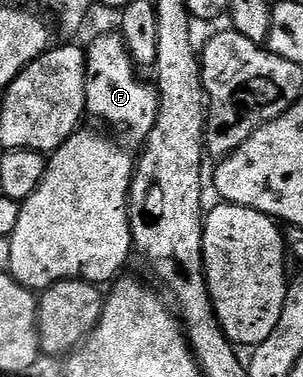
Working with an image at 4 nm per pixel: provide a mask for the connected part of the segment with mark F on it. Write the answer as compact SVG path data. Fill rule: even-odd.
M119 34L100 35L86 47L86 101L89 116L112 127L121 127L119 138L129 144L143 145L158 121L160 94L151 82L143 83L141 72L132 64L130 53Z

